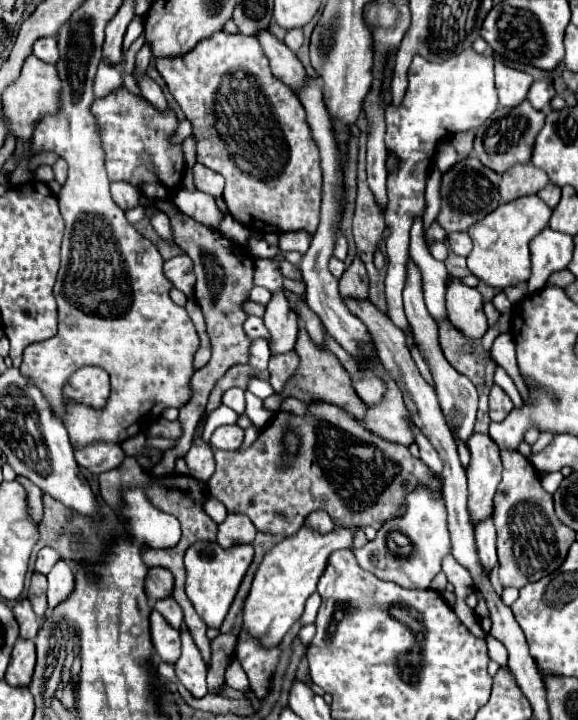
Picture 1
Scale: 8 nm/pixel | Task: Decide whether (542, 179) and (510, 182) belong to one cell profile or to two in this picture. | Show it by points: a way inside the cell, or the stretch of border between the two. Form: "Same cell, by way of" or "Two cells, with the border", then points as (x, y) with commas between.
Same cell, by way of (526, 184)

